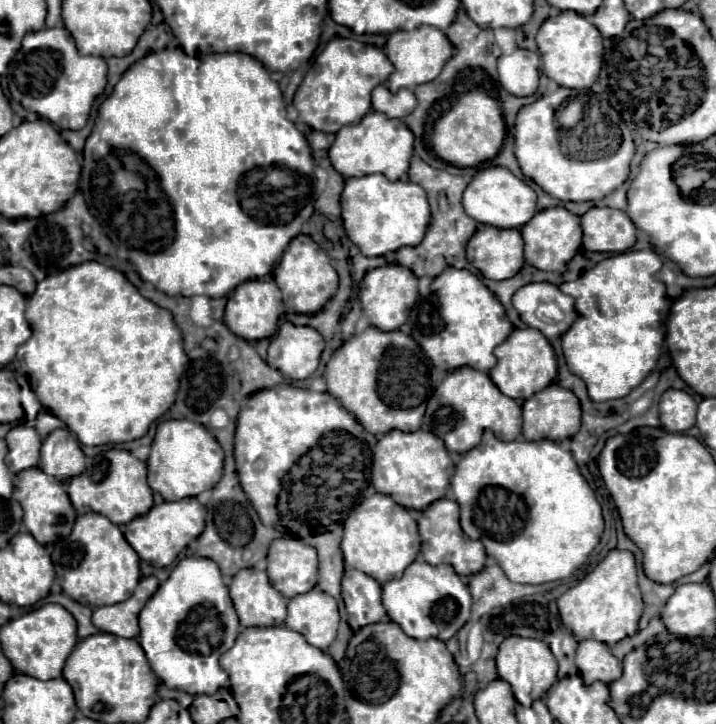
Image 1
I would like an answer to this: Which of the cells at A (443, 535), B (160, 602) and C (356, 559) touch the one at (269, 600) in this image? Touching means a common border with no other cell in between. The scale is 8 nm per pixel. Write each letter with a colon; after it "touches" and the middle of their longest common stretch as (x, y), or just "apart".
A: apart
B: touches (233, 605)
C: apart

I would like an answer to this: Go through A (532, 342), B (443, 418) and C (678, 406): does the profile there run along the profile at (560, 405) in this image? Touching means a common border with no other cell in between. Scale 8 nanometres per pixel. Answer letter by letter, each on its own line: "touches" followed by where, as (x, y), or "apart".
A: touches (538, 390)
B: touches (521, 421)
C: apart

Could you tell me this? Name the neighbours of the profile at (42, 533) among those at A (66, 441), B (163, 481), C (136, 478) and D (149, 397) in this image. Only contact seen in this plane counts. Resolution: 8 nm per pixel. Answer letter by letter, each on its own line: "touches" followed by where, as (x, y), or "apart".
A: touches (50, 474)
B: apart
C: touches (69, 499)
D: apart

